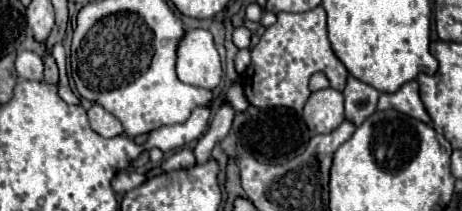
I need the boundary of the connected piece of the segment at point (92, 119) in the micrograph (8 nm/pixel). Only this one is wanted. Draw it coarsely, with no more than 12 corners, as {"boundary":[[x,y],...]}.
{"boundary":[[93,103],[87,111],[91,129],[103,137],[123,133],[121,121]]}

